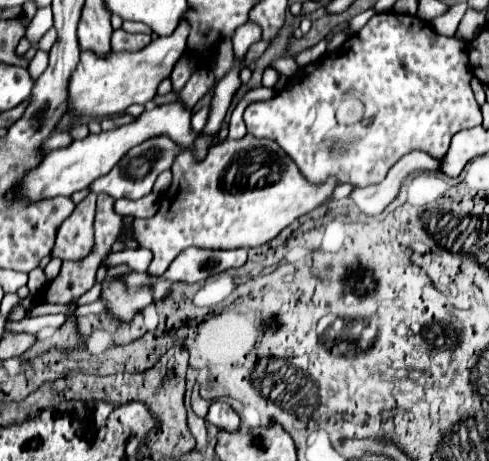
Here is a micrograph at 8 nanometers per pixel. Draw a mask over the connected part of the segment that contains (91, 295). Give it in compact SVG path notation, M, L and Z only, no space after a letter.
M95 284L91 290L87 290L83 296L79 296L79 300L73 298L73 302L69 302L69 304L75 304L75 306L79 306L79 304L89 304L89 302L99 300L99 294L101 294L101 284Z

